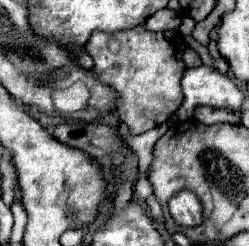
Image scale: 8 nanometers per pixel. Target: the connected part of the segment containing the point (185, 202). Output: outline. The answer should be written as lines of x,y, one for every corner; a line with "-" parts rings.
180,191
170,199
170,215
174,217
176,223
194,227
202,223
202,205
194,193

